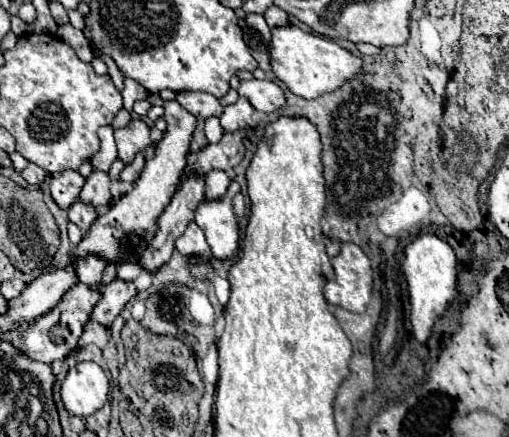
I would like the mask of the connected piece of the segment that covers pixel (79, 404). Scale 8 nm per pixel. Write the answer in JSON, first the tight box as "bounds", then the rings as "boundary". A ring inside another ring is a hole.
{"bounds":[61,361,109,417],"boundary":[[[91,361],[77,363],[61,383],[61,401],[71,415],[89,417],[107,403],[109,379],[105,371]]]}

